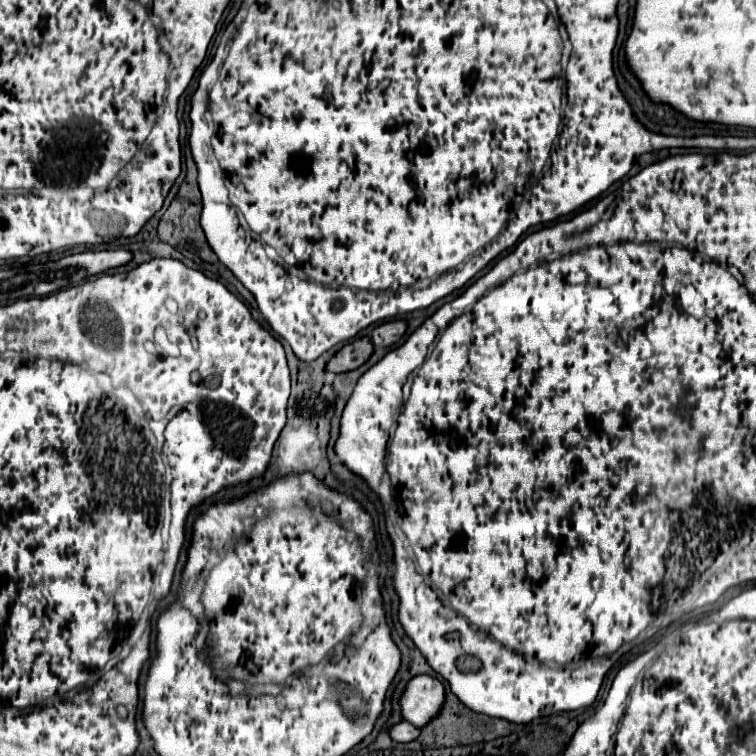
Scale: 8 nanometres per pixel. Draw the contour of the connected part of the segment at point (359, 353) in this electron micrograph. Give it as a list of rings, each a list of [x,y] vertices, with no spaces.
[[[360,337],[354,339],[350,343],[346,343],[328,363],[326,363],[326,371],[330,373],[346,373],[352,369],[358,369],[362,363],[368,361],[368,357],[372,355],[372,343],[368,337]]]

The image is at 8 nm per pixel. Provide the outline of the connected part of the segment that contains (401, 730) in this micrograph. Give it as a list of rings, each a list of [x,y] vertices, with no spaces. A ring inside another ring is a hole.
[[[400,721],[400,723],[392,725],[388,729],[388,733],[390,733],[394,743],[406,743],[406,741],[412,741],[412,739],[418,737],[418,727],[414,727],[414,725],[406,723],[406,721]]]

